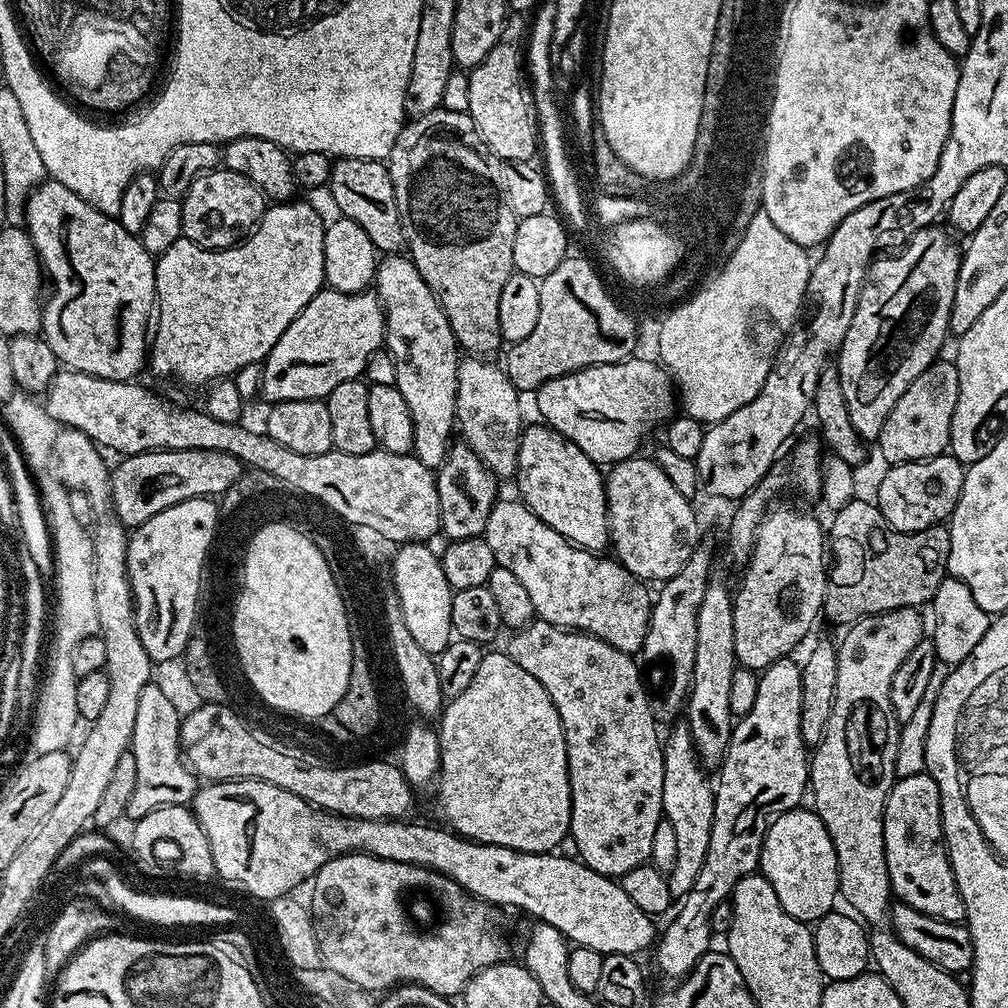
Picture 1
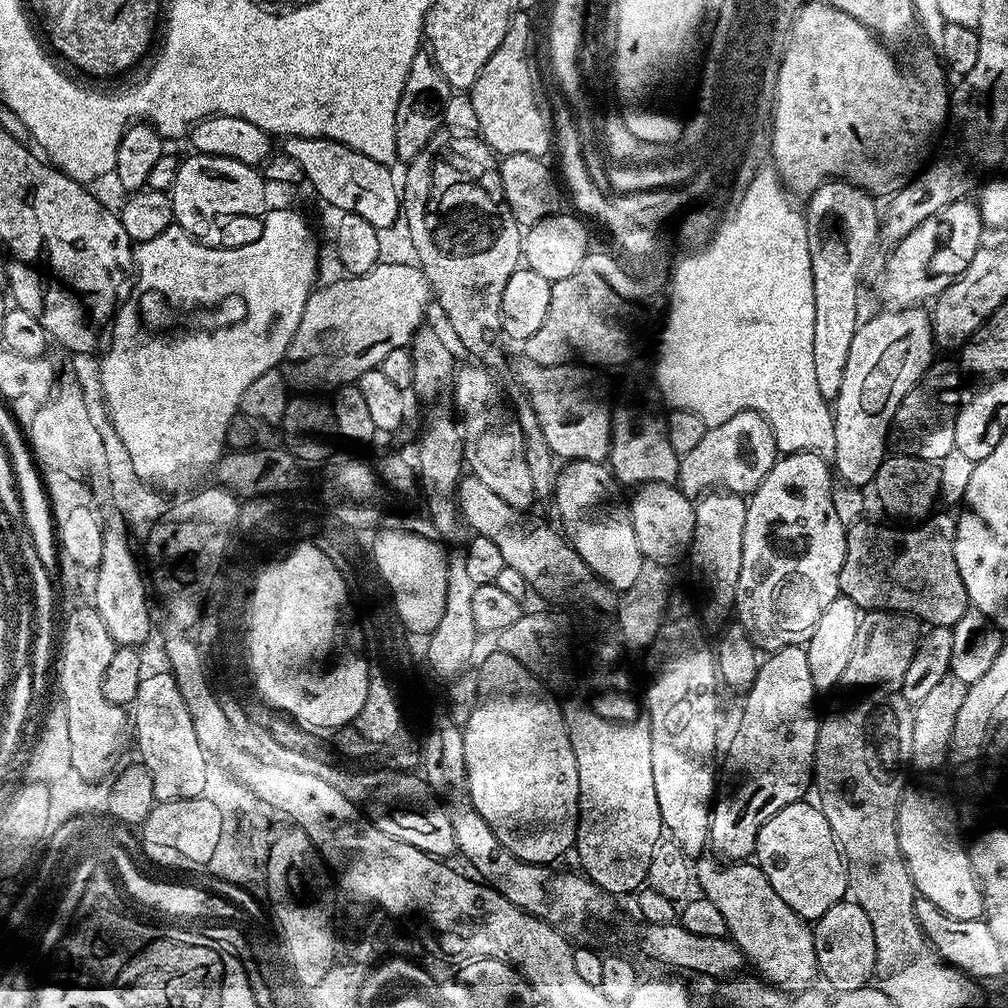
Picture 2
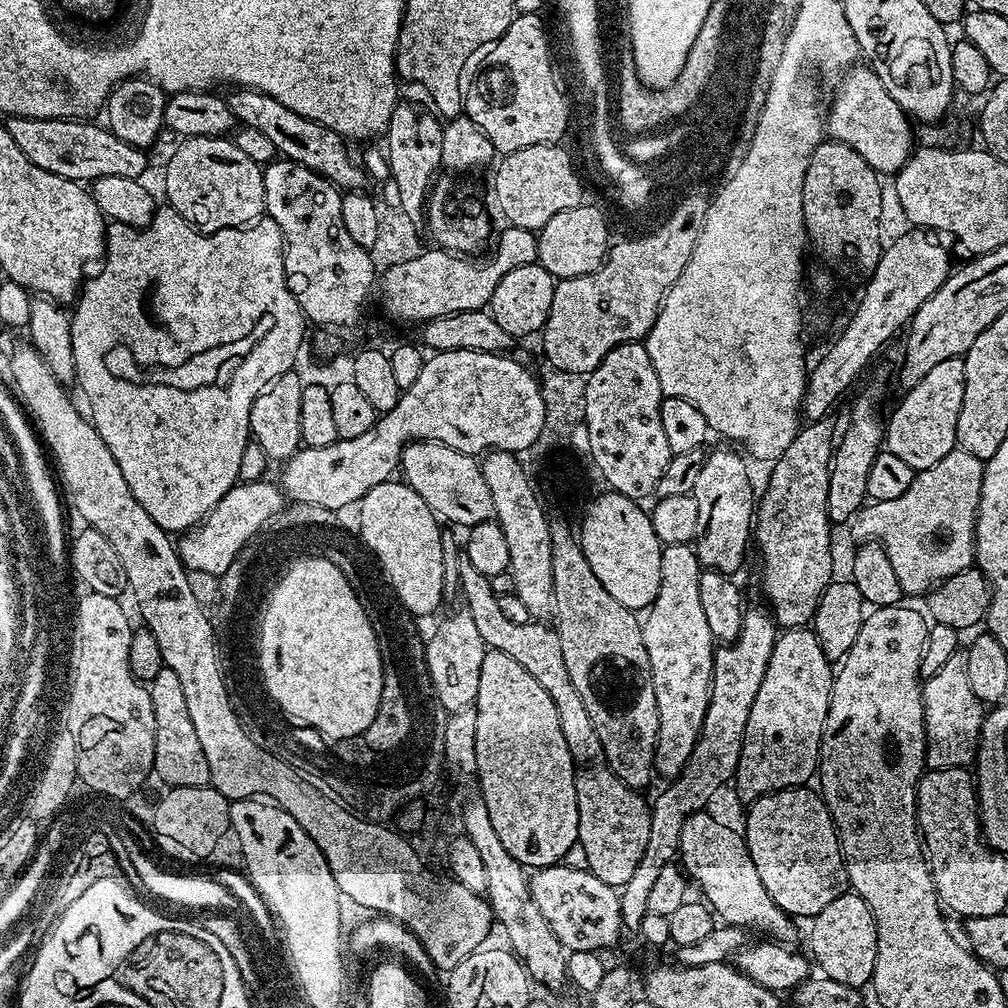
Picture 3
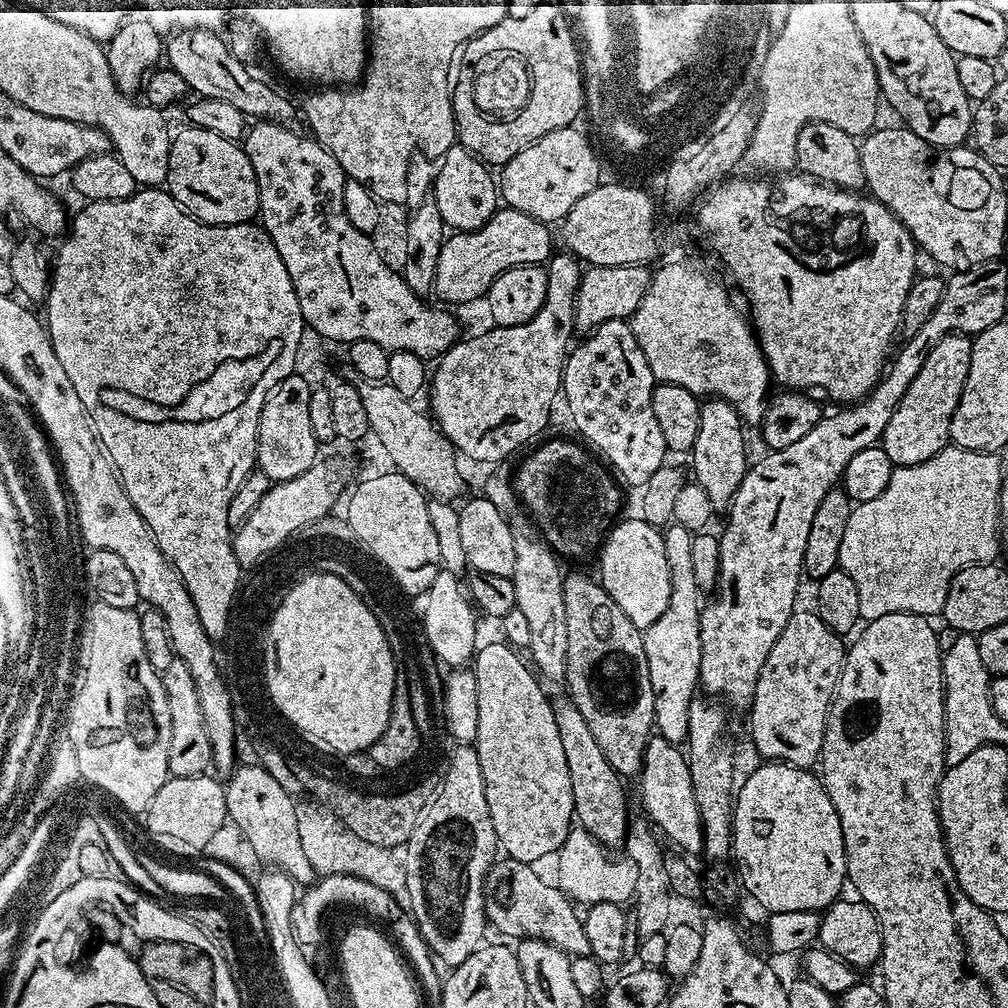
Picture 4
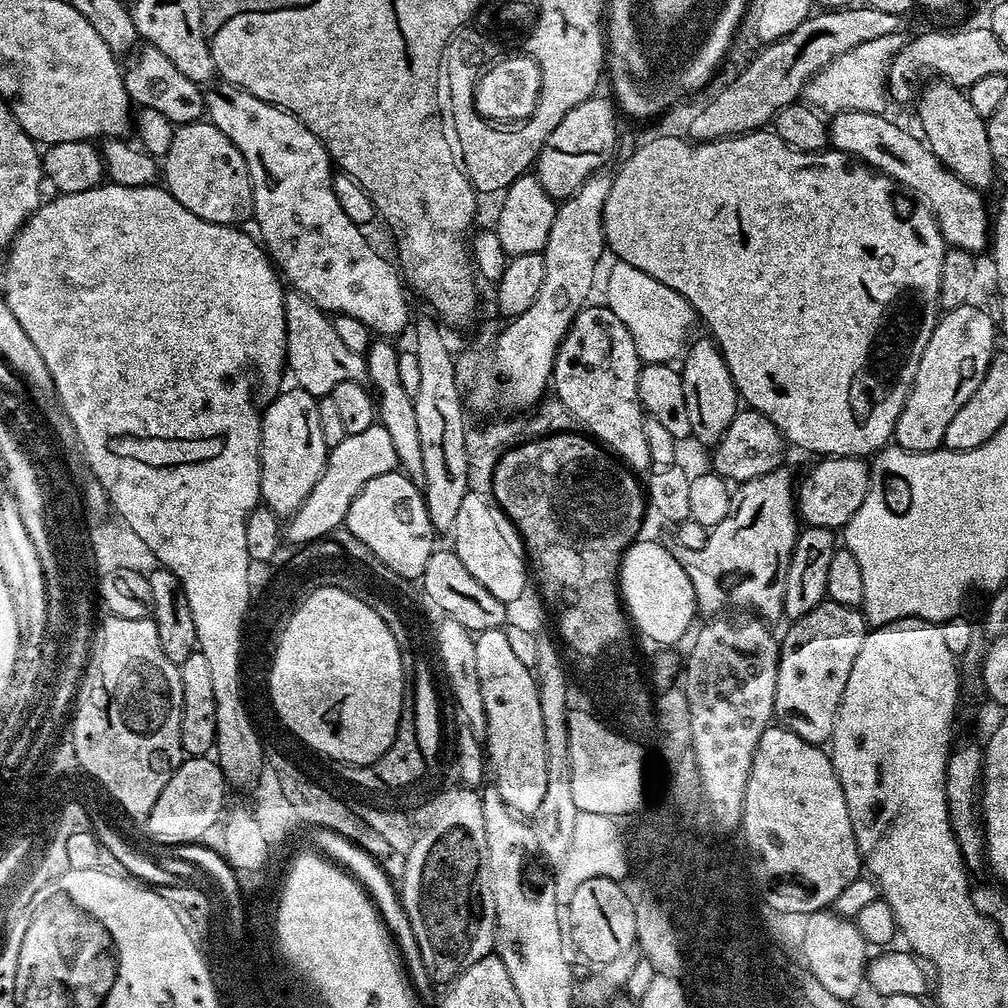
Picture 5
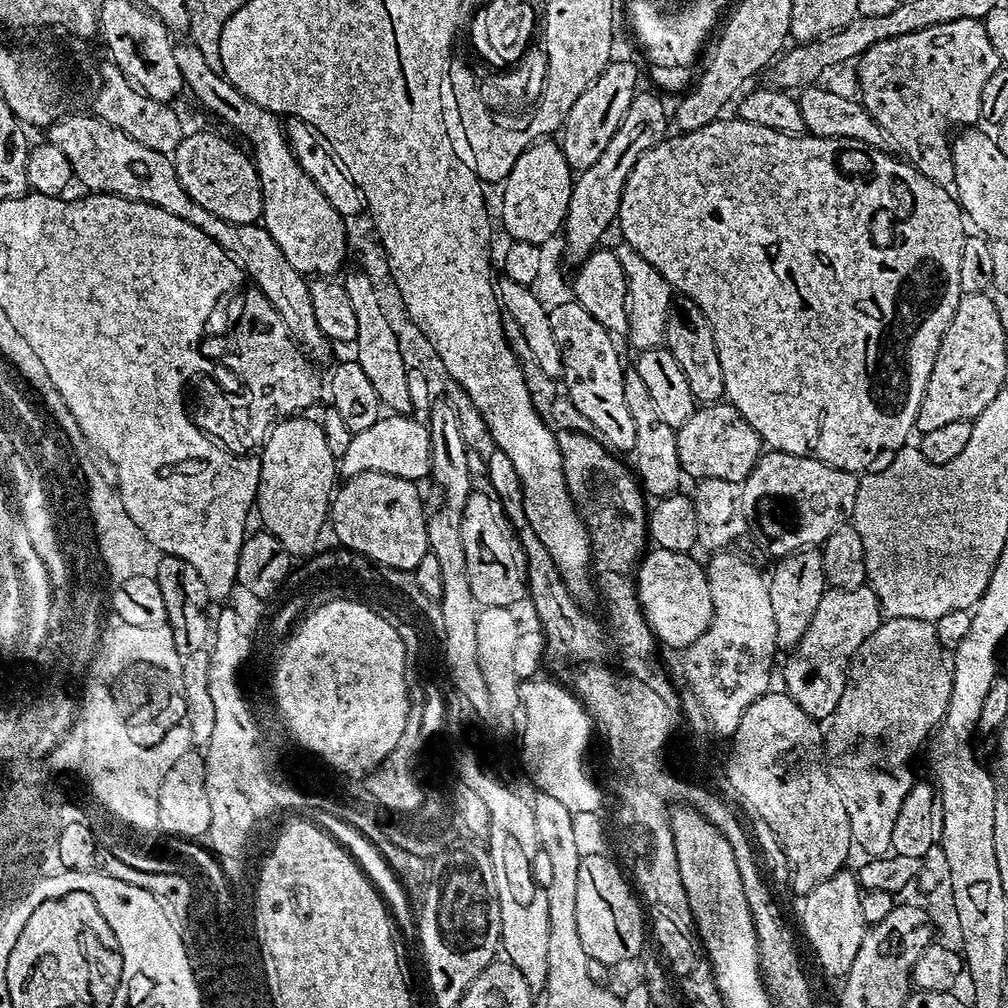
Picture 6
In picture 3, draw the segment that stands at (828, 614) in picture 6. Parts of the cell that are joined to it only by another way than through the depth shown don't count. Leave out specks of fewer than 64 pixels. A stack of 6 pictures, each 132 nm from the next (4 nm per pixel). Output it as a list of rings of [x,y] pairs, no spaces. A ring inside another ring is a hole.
[[[811,627],[790,628],[777,635],[770,662],[766,666],[766,674],[762,674],[762,686],[758,686],[754,706],[750,706],[742,754],[738,758],[734,777],[736,792],[744,802],[751,802],[760,796],[769,796],[772,792],[781,792],[784,788],[799,788],[807,785],[811,776],[813,779],[817,775],[820,767],[822,730],[826,726],[833,679],[833,661],[826,658]]]

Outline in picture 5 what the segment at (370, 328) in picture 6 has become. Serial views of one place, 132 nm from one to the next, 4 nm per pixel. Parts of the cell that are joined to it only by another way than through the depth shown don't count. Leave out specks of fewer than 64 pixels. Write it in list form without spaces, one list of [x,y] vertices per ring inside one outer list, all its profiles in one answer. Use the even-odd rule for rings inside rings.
[[[377,339],[365,352],[368,380],[376,395],[378,422],[388,430],[393,439],[397,463],[405,476],[411,478],[417,486],[423,485],[425,471],[423,469],[422,446],[418,435],[418,422],[415,421],[412,396],[406,393],[399,381],[399,351],[391,341]]]

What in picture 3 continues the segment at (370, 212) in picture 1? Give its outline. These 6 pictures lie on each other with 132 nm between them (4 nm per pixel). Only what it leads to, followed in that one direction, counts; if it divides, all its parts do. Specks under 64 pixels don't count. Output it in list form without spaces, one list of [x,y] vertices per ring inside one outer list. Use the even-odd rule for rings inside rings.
[[[236,88],[229,92],[232,93],[227,93],[226,99],[237,121],[243,127],[262,130],[262,134],[268,135],[270,142],[274,142],[277,153],[283,159],[293,160],[314,170],[341,190],[360,190],[365,187],[366,173],[357,161],[355,164],[348,157],[344,149],[345,137],[310,118],[302,118],[302,114],[294,114],[294,110],[282,106],[281,100],[270,98],[268,94],[255,92],[252,88]]]

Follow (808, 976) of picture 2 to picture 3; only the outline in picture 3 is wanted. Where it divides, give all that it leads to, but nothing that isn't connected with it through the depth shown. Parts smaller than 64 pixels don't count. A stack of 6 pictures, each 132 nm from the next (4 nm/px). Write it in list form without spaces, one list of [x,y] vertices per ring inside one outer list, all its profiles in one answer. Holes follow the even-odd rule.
[[[708,810],[696,812],[686,818],[682,826],[678,856],[685,873],[695,883],[696,880],[700,883],[705,896],[703,899],[723,923],[736,924],[747,928],[749,933],[777,942],[792,942],[796,936],[793,917],[783,912],[774,898],[770,898],[754,866],[754,858],[750,858],[743,835],[737,829],[735,832],[730,825],[715,820],[710,813]]]

